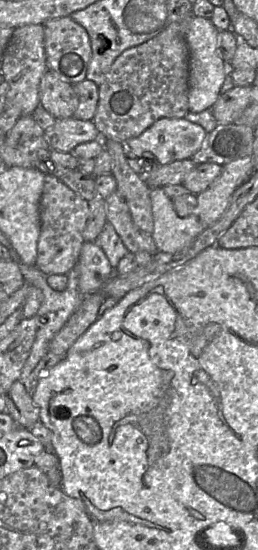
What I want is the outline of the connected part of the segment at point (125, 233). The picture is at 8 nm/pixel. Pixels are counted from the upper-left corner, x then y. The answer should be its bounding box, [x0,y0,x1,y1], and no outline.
[105,190,159,256]

